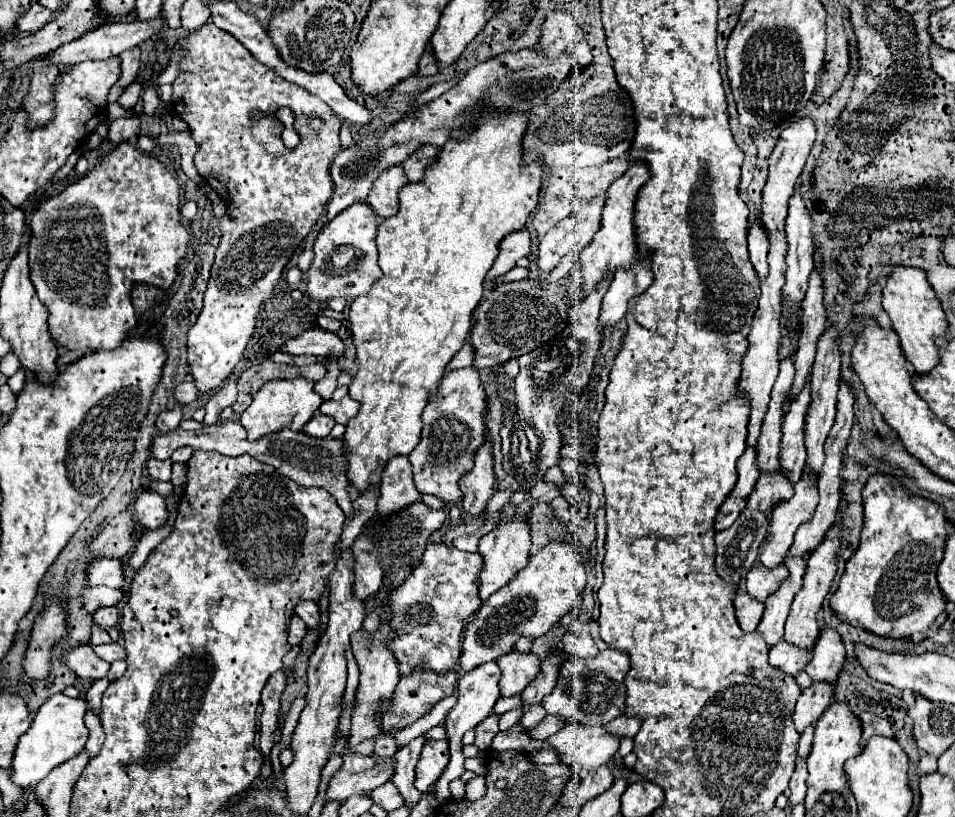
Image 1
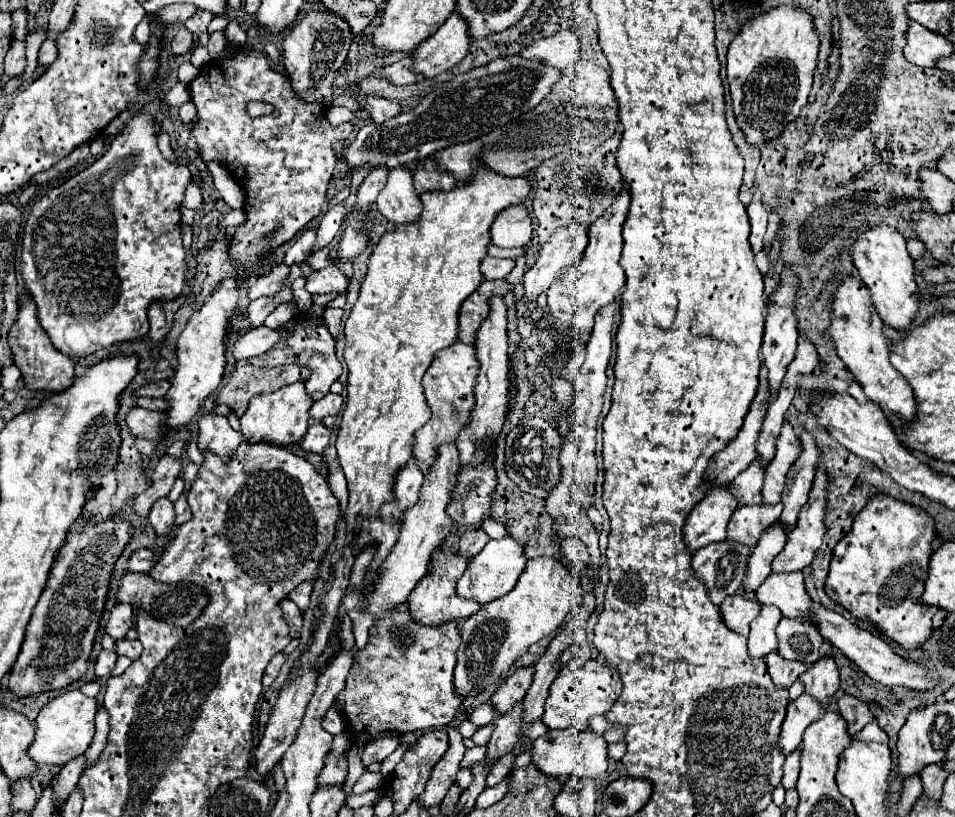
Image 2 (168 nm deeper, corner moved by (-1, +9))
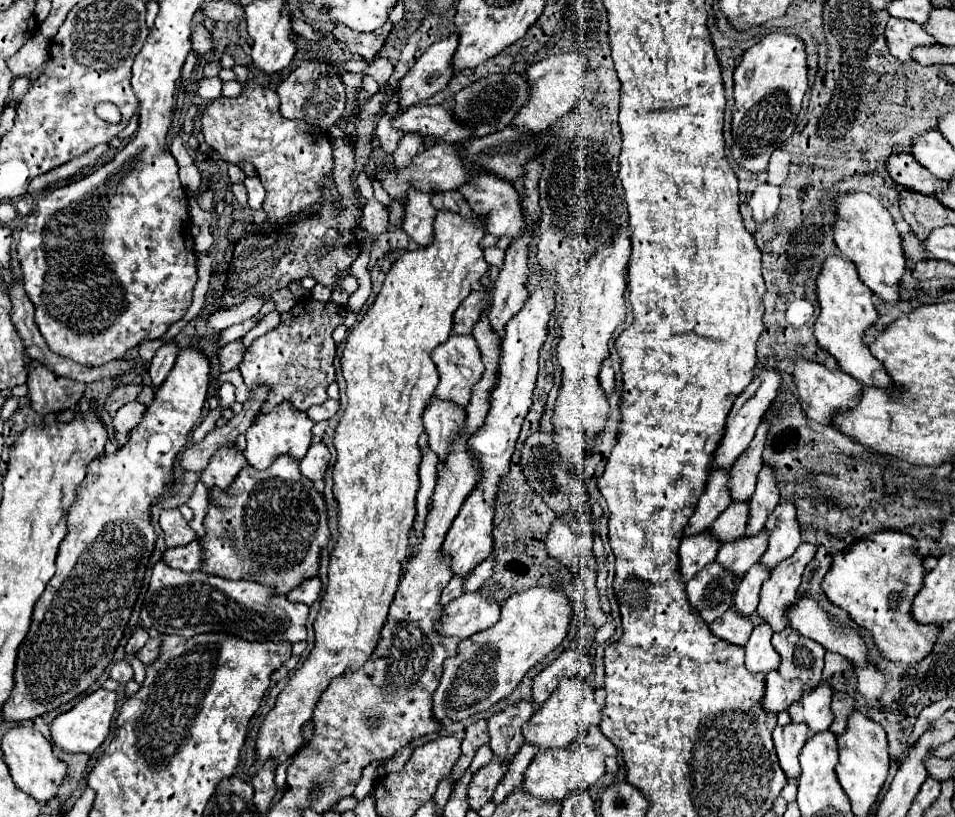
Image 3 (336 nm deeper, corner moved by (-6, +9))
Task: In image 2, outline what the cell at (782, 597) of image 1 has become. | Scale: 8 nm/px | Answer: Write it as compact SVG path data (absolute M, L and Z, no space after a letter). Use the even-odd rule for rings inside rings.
M761 605L761 613L751 623L751 633L749 633L749 655L751 657L765 657L767 653L777 649L775 629L781 617L783 615L773 605Z

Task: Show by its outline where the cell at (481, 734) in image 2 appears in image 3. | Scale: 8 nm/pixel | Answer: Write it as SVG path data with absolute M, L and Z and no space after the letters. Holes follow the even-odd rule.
M482 745L482 749L478 749L478 751L476 751L476 757L472 759L472 763L470 763L468 771L474 775L478 769L482 769L484 765L488 765L490 761L492 761L492 751L490 751L490 747L488 747L488 745Z

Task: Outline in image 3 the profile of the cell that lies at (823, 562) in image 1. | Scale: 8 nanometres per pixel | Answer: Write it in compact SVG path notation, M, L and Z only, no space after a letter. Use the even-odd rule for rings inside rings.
M784 629L782 633L774 633L772 645L782 657L778 673L784 679L800 679L806 691L818 687L824 681L822 667L826 649L820 643L804 635L796 635L794 631L786 633Z

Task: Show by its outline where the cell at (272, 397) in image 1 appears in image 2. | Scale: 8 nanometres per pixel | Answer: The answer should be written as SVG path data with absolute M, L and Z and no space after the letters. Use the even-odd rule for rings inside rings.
M303 381L285 385L283 389L277 389L275 393L255 395L249 401L245 415L241 417L241 433L249 443L259 443L259 441L269 441L277 445L299 443L309 427L309 407L311 405L313 405L313 399L305 391Z

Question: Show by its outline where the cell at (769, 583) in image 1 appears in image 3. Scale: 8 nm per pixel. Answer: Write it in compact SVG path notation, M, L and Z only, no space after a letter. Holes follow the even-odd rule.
M810 597L796 599L796 603L786 613L786 617L788 617L792 629L796 629L800 635L804 635L808 639L814 639L824 649L844 655L856 667L872 667L868 663L866 643L858 635L858 631L842 629L842 627L834 625L814 599L810 599Z

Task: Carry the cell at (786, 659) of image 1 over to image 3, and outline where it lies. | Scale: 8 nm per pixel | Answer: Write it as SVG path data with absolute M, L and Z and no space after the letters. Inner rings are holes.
M770 671L766 675L766 691L762 697L762 707L768 713L780 713L786 711L792 703L800 701L802 697L802 685L800 681L784 681L778 671Z

